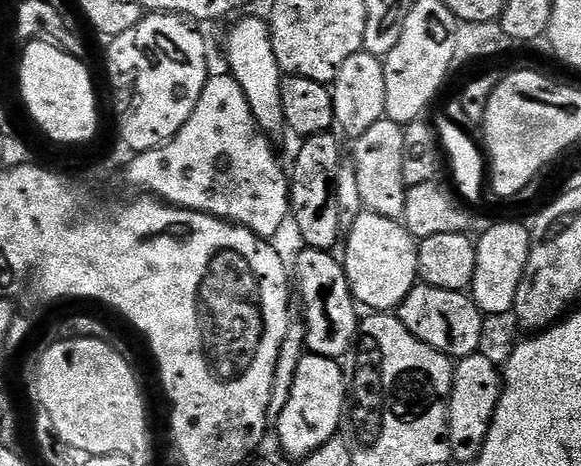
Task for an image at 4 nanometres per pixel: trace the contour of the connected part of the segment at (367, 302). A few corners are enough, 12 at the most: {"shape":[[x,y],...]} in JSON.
{"shape":[[361,212],[341,260],[356,302],[395,311],[419,281],[402,220]]}

